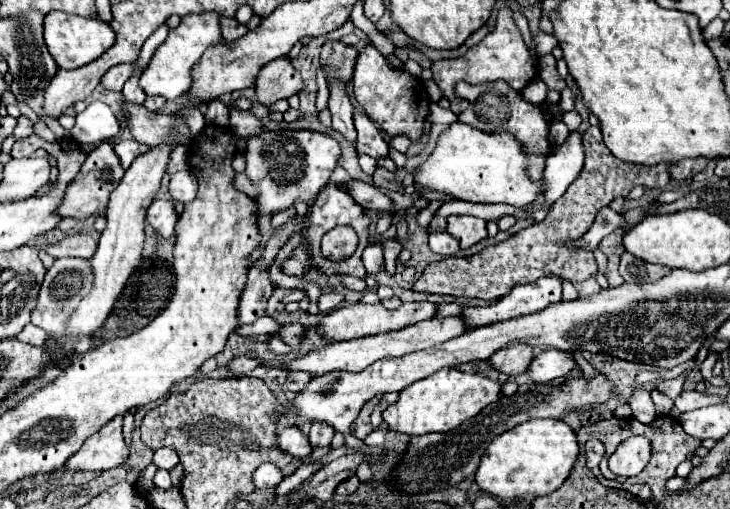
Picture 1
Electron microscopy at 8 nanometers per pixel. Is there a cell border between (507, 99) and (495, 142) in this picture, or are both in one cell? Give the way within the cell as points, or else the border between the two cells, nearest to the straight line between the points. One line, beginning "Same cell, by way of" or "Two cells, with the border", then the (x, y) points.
Two cells, with the border (471, 127), (480, 128), (480, 130), (485, 130), (486, 132), (510, 131), (514, 133), (517, 141), (520, 141), (523, 147)

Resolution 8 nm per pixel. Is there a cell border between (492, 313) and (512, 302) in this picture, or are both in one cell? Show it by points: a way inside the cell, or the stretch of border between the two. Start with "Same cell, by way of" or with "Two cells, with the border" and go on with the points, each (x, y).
Same cell, by way of (492, 312)

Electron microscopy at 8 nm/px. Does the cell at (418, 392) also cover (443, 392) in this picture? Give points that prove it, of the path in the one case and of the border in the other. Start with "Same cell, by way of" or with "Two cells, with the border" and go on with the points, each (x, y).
Same cell, by way of (419, 388)

